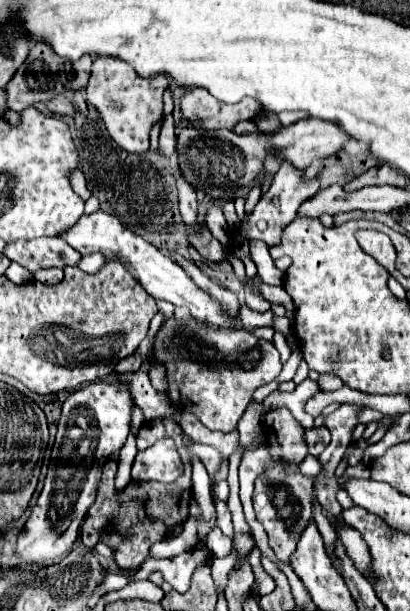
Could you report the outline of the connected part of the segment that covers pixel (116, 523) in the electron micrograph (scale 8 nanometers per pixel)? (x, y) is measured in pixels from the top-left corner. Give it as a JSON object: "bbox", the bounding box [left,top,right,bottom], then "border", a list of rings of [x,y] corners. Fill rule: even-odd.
{"bbox":[81,457,191,569],"border":[[[185,457],[185,481],[187,481],[187,509],[179,507],[183,489],[177,485],[167,485],[159,481],[131,481],[123,491],[115,489],[117,461],[107,461],[103,465],[103,479],[99,483],[99,495],[81,525],[81,541],[93,547],[97,541],[113,549],[113,561],[119,569],[137,569],[147,557],[153,543],[163,541],[173,527],[177,527],[185,517],[189,517],[191,501],[191,461]]]}

